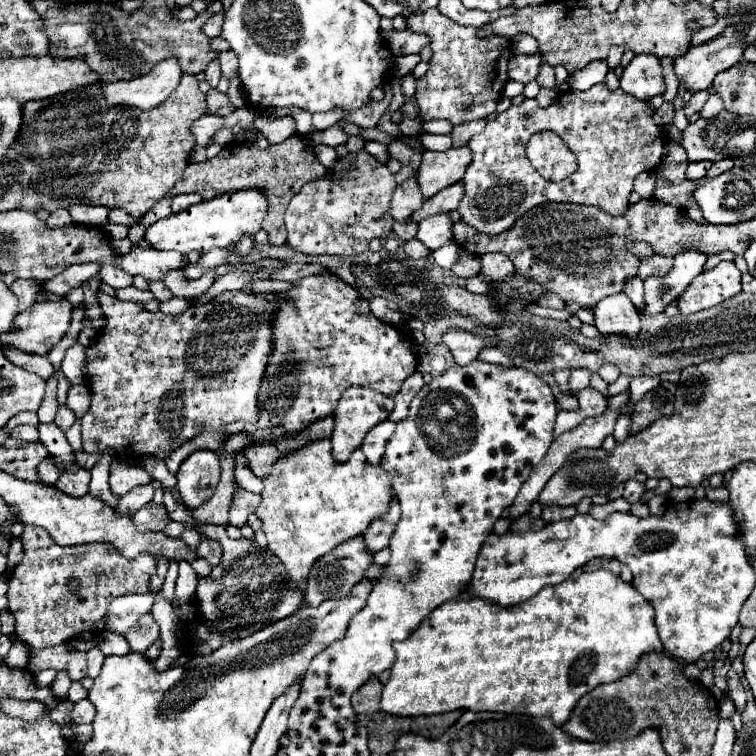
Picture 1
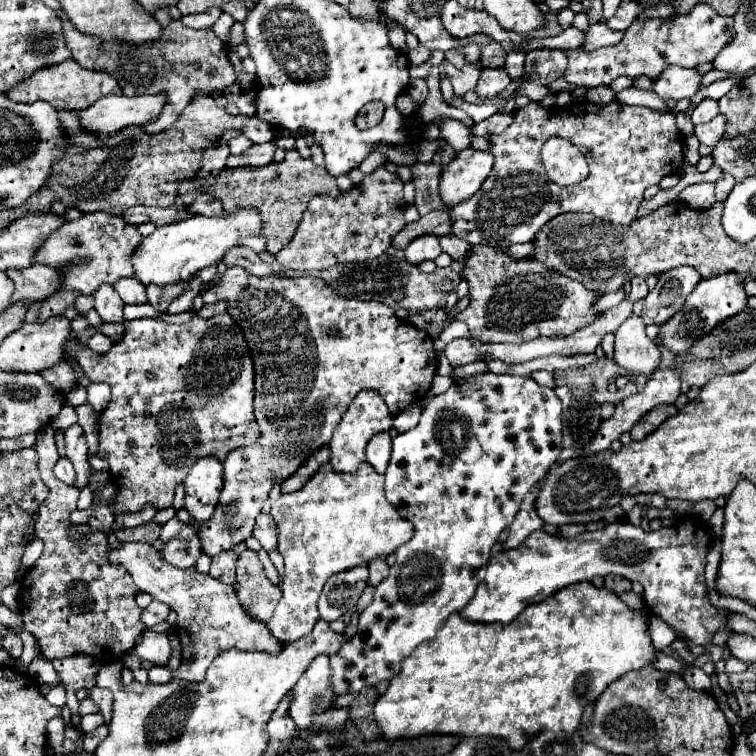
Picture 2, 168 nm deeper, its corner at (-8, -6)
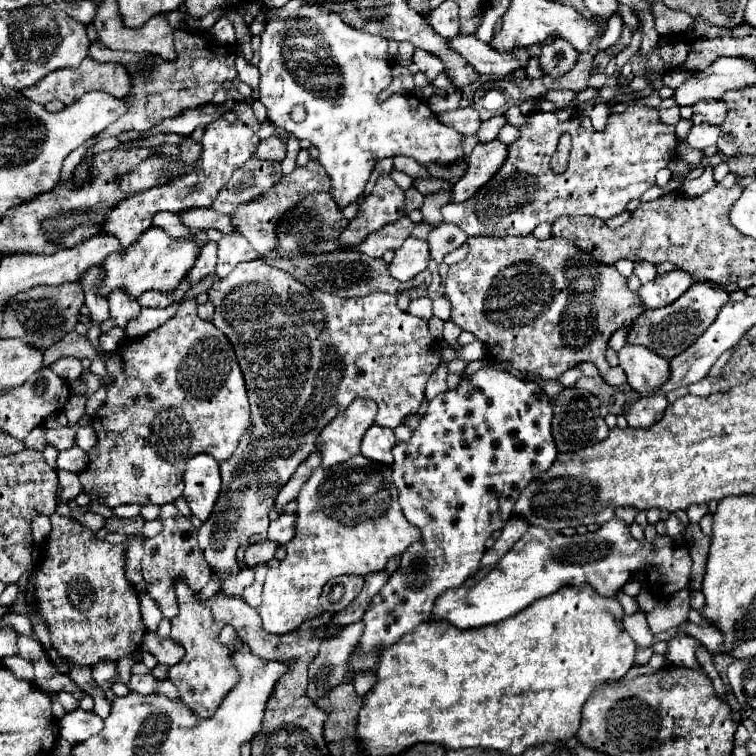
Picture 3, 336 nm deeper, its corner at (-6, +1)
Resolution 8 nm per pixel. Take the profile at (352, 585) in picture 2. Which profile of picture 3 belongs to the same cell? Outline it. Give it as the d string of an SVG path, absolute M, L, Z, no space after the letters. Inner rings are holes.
M337 576L323 586L321 606L327 612L341 612L361 592L363 576Z

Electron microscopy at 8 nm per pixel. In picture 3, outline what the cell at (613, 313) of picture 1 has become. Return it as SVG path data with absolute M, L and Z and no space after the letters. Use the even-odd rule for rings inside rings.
M625 344L619 350L619 366L625 370L629 386L633 386L639 394L649 392L649 388L657 388L657 384L665 380L665 372L669 372L667 358L645 346L633 344Z

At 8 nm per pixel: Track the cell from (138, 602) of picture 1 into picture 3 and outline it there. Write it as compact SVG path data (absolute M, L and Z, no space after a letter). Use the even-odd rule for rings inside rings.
M165 504L161 506L161 520L163 530L155 538L147 538L143 542L145 554L141 560L141 568L149 596L157 602L161 614L171 620L177 614L177 598L171 582L173 576L187 576L187 584L199 592L209 582L211 568L197 548L197 528L191 524L189 518L185 518L173 504Z

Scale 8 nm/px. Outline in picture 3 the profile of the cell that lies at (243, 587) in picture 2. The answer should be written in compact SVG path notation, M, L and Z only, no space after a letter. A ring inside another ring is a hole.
M263 540L263 542L257 542L257 544L251 544L245 552L245 562L255 568L259 562L267 562L267 560L273 560L273 554L277 550L277 544L269 542L269 540Z

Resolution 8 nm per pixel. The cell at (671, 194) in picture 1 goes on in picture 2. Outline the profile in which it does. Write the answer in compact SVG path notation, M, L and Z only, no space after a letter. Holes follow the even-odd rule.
M723 173L723 177L715 183L715 195L717 195L717 201L723 201L727 199L727 195L731 193L731 187L735 185L735 177L729 175L729 173Z

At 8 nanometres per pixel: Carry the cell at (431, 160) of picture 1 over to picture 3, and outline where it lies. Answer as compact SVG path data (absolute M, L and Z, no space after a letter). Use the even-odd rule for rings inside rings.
M499 140L477 144L471 156L467 158L465 174L453 184L453 190L451 190L453 202L461 202L473 196L473 192L477 192L477 188L481 188L485 180L493 176L493 172L497 172L497 168L501 166L501 160L505 160L505 152L507 152L507 146Z

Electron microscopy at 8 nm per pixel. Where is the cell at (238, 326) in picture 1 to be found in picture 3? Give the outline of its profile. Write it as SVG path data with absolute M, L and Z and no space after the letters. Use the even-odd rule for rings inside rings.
M185 300L181 304L181 308L177 310L177 314L173 318L169 318L165 324L161 324L159 328L155 328L153 332L141 336L141 338L133 338L133 340L127 340L123 342L117 350L113 352L101 352L97 348L91 346L91 342L87 340L87 336L79 336L76 331L65 334L57 344L49 346L47 352L45 352L45 366L53 364L55 360L59 360L61 356L73 356L79 360L89 359L97 360L101 358L107 366L107 374L111 378L111 384L107 386L107 398L103 402L103 406L97 410L97 414L91 418L91 426L97 434L97 444L93 450L87 452L89 456L89 468L81 472L81 480L83 480L83 486L85 486L85 492L91 496L91 498L97 498L101 500L103 504L115 508L115 506L121 506L121 504L139 504L139 506L147 506L147 504L169 504L173 502L175 498L179 498L183 494L183 472L185 472L185 464L189 460L189 456L195 456L195 454L211 454L215 460L227 460L235 450L237 450L237 444L241 440L241 436L247 432L247 428L251 426L251 414L249 414L249 402L247 402L247 390L245 390L245 380L243 380L243 374L241 374L241 368L239 368L239 362L235 358L235 352L233 352L233 346L229 342L229 338L225 338L225 334L221 330L217 330L213 326L211 320L203 320L197 316L197 304L195 300Z

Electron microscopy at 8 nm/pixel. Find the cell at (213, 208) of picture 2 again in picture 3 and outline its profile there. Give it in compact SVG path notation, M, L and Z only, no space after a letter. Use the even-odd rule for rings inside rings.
M247 160L245 166L237 168L233 172L231 180L225 184L225 188L217 194L211 208L229 214L241 200L253 200L253 196L261 196L269 184L275 184L281 178L281 164L273 160Z

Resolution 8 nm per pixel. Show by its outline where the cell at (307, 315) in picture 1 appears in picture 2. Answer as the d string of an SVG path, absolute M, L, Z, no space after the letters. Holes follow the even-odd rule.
M231 267L217 285L203 293L205 303L225 301L229 315L241 327L249 345L255 369L255 419L259 423L259 439L243 449L231 451L223 461L223 491L213 517L201 525L199 539L205 555L213 557L219 551L233 549L251 537L255 519L275 483L291 477L319 447L331 441L335 427L345 415L355 395L363 389L377 391L389 413L395 417L409 405L417 403L431 389L437 373L437 359L431 337L413 325L397 319L395 311L379 301L359 301L337 297L327 283L317 277L279 277L251 275L243 267Z

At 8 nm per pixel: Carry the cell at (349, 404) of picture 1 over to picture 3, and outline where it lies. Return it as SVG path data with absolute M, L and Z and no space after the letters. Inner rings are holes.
M357 398L351 406L331 420L321 436L317 438L317 448L323 458L323 468L331 468L359 454L359 444L367 428L375 424L377 402L369 398Z

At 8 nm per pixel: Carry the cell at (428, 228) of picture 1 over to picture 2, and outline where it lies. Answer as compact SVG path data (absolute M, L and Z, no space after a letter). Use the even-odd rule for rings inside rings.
M423 235L419 239L413 239L405 249L405 261L409 265L435 261L439 255L441 255L441 247L439 247L439 237L435 235Z

